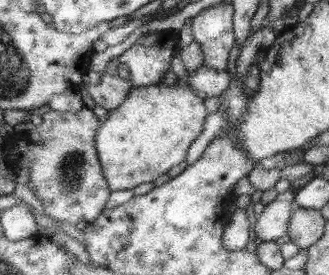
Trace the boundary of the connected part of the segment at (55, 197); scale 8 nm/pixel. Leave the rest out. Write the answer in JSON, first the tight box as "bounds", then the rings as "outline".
{"bounds":[21,107,109,226],"outline":[[[84,107],[78,112],[50,110],[43,115],[44,122],[25,137],[25,153],[21,166],[30,168],[31,190],[42,200],[47,215],[54,221],[84,226],[101,215],[109,189],[102,167],[99,167],[95,133],[100,130],[93,109]]]}

